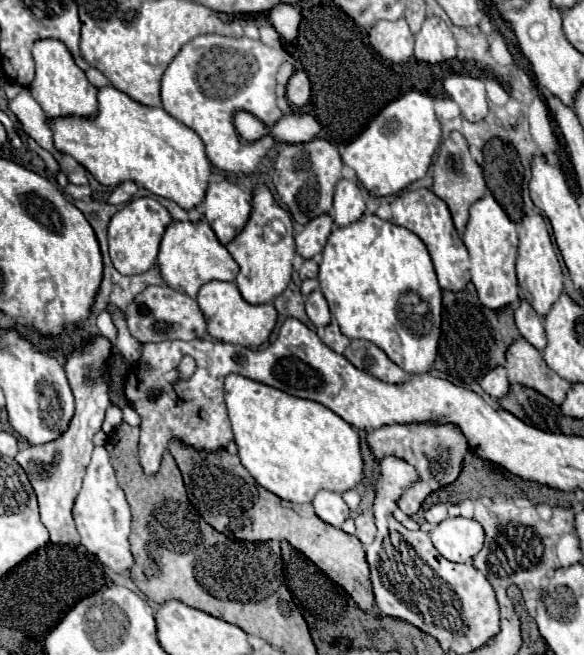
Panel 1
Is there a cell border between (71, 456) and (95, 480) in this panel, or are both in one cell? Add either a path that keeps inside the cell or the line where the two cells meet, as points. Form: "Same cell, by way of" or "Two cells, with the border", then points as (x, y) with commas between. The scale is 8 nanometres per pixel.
Two cells, with the border (81, 544), (72, 511), (78, 493), (81, 491), (81, 486), (87, 473), (88, 465), (91, 463), (91, 456), (95, 447)

